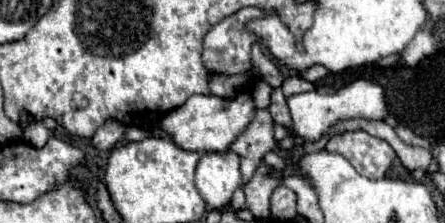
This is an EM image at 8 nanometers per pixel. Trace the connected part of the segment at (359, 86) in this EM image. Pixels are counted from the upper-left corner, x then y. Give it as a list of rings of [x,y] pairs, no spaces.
[[[355,80],[349,86],[343,86],[335,96],[327,96],[327,94],[319,94],[319,92],[299,92],[299,94],[289,96],[287,104],[291,110],[295,132],[307,142],[319,140],[323,132],[327,132],[331,126],[335,126],[341,120],[353,120],[353,118],[383,120],[387,116],[383,88],[379,84],[367,82],[367,80]]]

